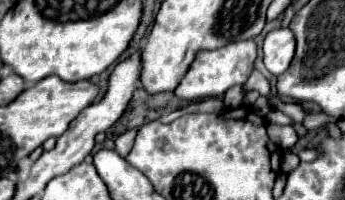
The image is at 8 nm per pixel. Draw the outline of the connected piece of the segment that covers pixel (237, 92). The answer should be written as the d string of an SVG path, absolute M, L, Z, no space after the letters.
M234 86L224 96L224 104L228 109L234 109L243 103L245 93L242 86Z

